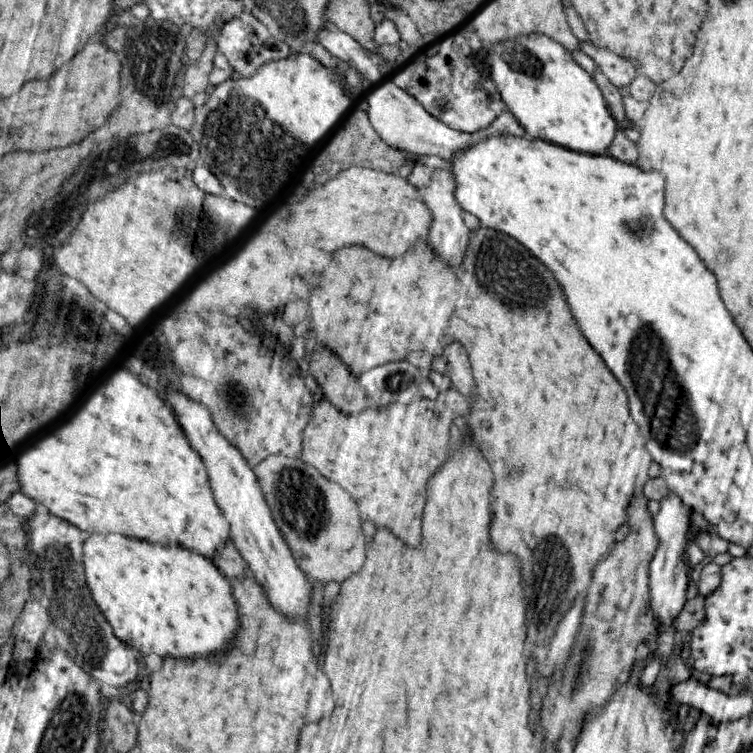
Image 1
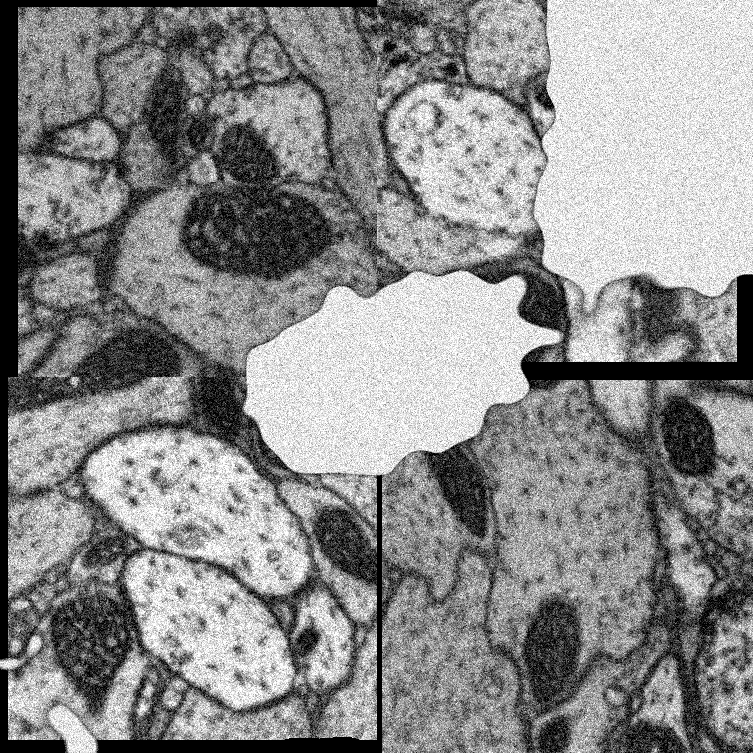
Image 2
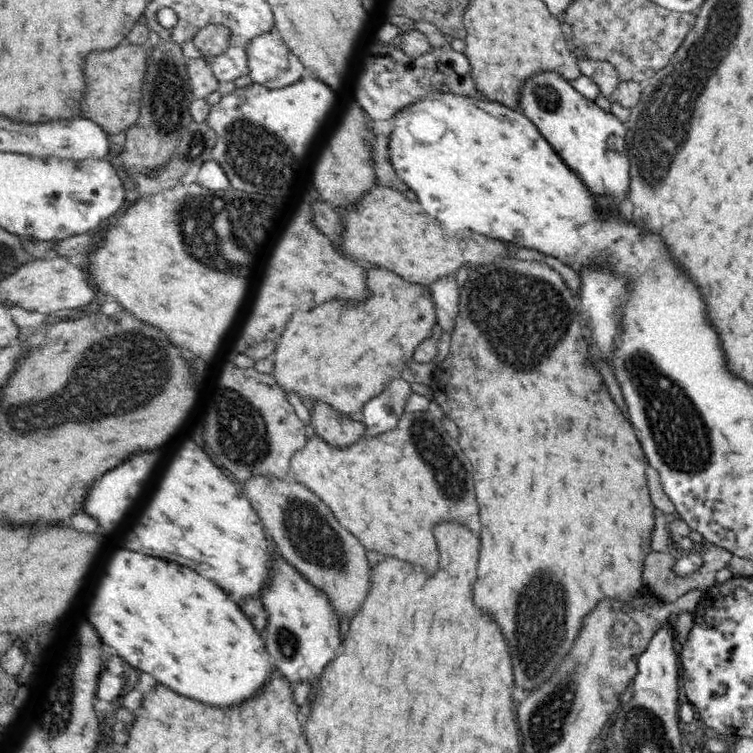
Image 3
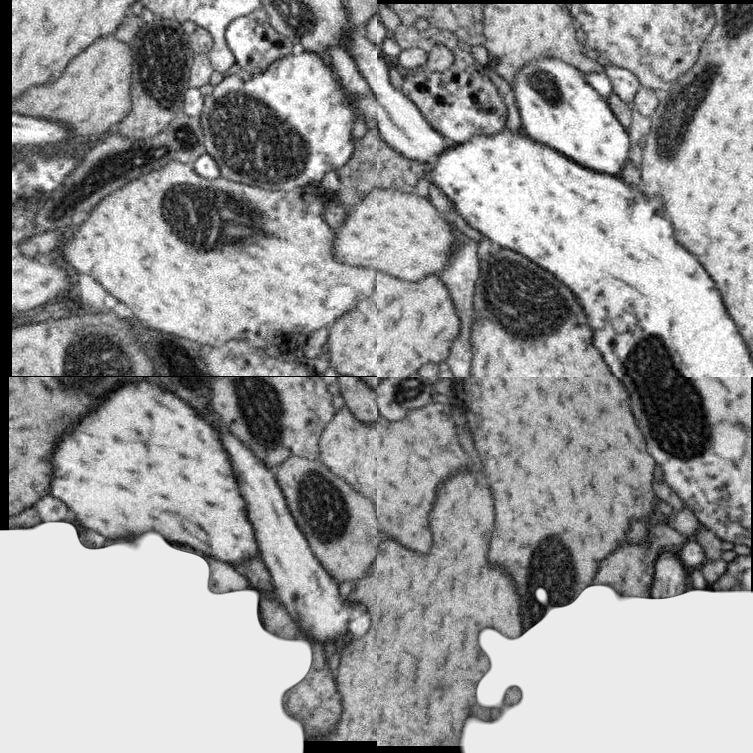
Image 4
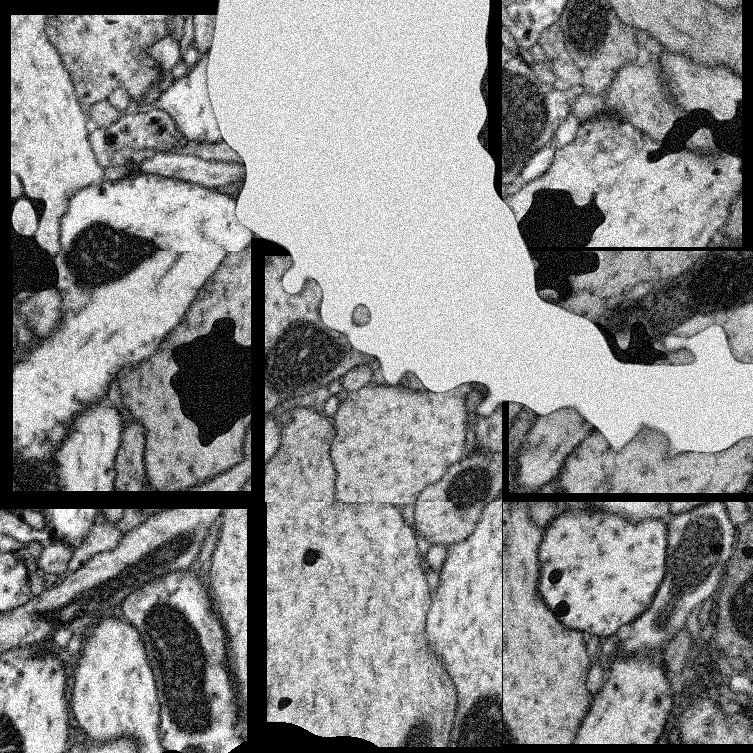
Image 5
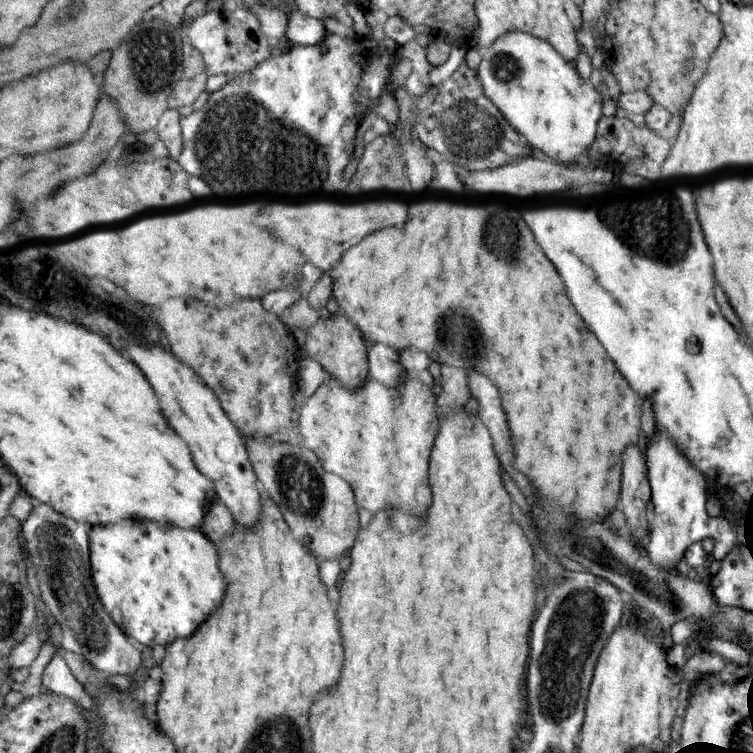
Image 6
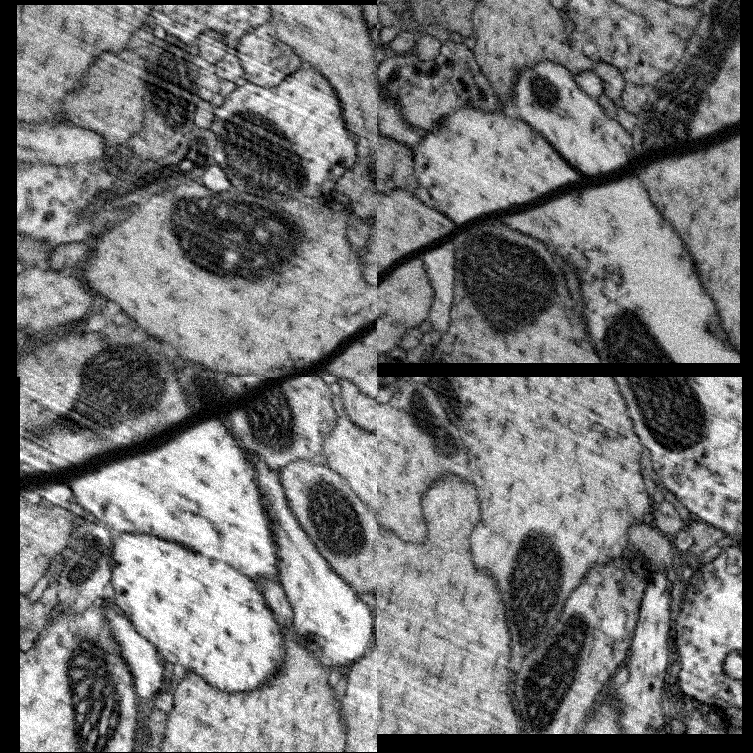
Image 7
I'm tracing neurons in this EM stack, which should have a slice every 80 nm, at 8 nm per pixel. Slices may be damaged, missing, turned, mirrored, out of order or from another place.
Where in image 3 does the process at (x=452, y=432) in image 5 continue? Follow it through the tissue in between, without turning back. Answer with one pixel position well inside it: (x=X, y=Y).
(x=389, y=491)

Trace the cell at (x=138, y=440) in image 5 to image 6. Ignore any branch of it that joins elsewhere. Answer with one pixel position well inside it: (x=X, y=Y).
(x=635, y=491)

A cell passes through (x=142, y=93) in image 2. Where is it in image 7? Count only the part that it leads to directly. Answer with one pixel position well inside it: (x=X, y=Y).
(x=119, y=81)

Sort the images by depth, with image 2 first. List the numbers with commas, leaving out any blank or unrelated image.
2, 3, 7, 4, 1, 6, 5

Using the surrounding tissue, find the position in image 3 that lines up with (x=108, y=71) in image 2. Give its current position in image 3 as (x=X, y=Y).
(x=101, y=70)

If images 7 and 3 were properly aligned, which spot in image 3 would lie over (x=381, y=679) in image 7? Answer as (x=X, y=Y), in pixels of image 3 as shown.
(x=385, y=698)

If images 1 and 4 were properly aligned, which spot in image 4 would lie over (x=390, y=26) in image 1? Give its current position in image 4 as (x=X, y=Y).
(x=381, y=19)

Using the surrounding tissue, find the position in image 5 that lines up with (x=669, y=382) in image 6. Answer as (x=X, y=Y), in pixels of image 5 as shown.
(x=95, y=382)

